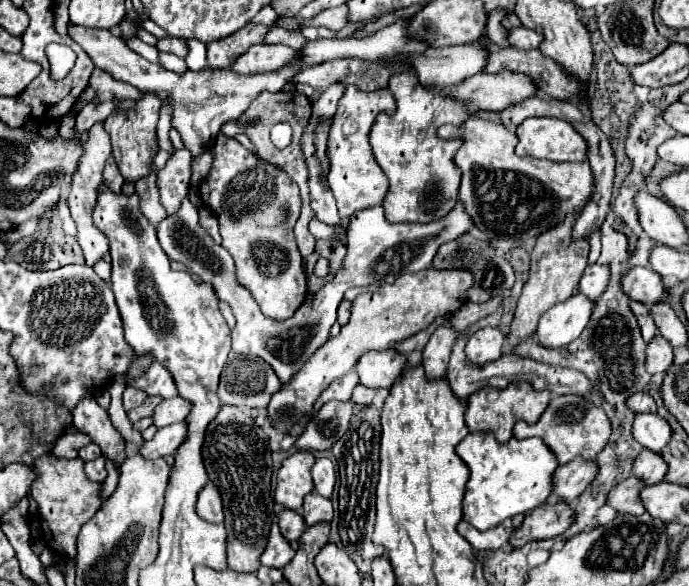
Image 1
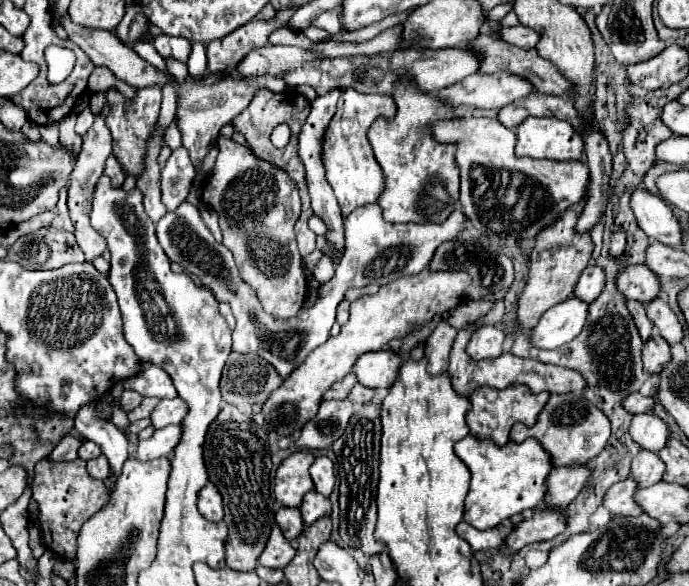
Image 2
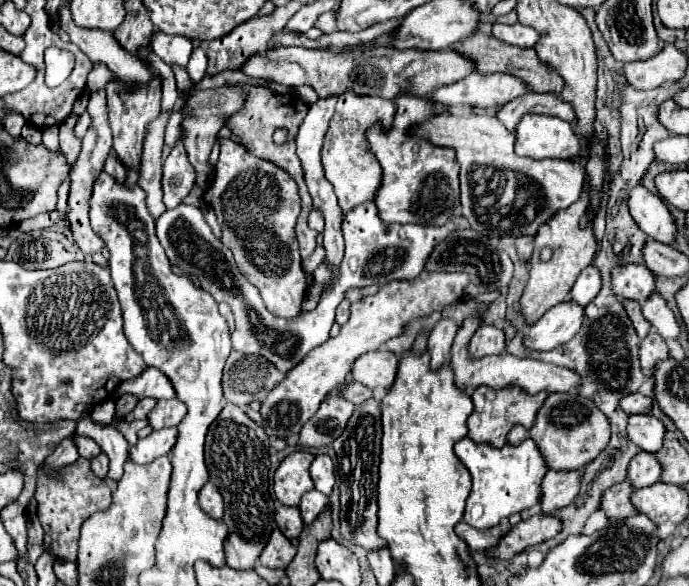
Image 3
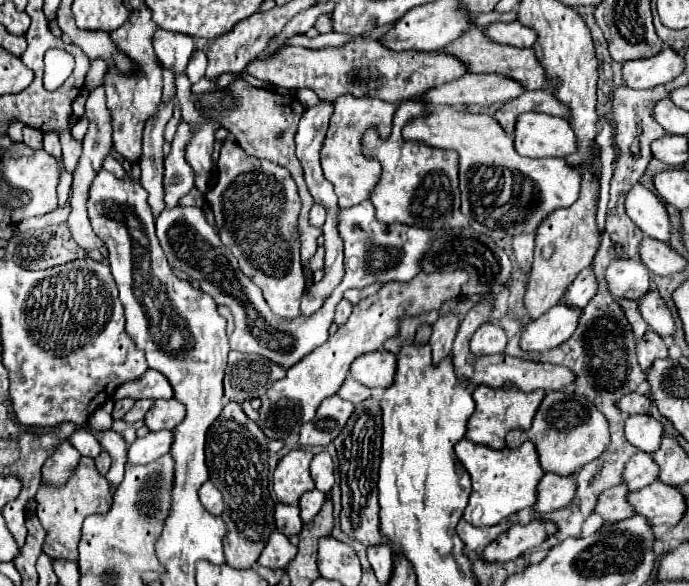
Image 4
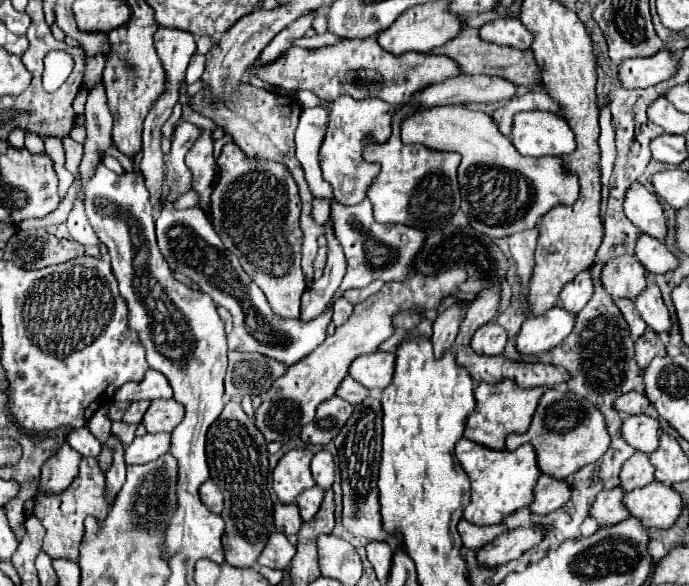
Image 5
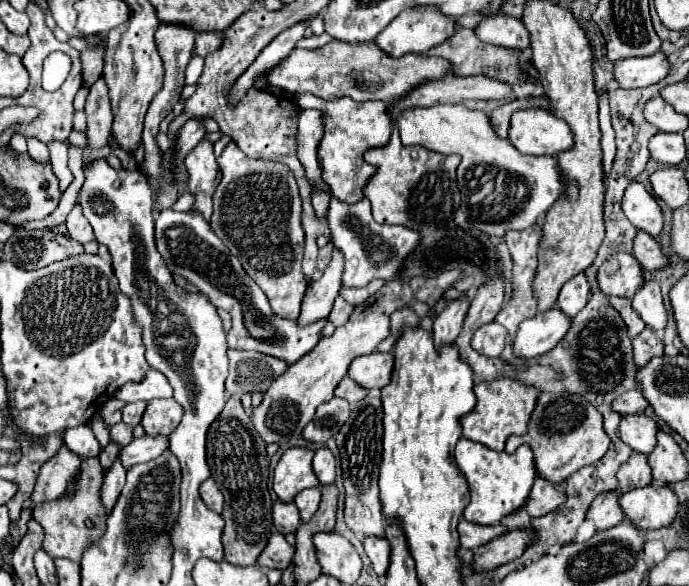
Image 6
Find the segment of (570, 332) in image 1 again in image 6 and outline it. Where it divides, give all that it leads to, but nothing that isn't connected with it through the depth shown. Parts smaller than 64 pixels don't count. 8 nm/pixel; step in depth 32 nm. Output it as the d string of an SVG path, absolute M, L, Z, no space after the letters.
M558 308L528 318L518 326L516 338L512 342L514 356L524 360L542 356L544 352L552 350L562 340L562 336L566 336L568 328L570 320Z

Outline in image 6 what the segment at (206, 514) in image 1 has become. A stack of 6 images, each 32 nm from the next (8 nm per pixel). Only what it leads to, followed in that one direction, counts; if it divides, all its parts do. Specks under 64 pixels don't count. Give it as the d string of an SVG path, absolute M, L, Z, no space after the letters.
M212 478L204 480L202 486L200 486L200 498L204 500L204 504L214 510L214 512L222 512L222 492L218 490L218 486L214 484Z

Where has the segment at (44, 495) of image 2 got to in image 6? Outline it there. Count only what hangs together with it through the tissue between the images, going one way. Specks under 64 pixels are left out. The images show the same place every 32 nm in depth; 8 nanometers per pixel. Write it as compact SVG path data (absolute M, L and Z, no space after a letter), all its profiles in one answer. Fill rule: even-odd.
M88 458L82 462L82 474L74 496L62 496L58 500L36 506L34 520L44 528L44 550L50 552L52 558L68 558L80 562L86 546L92 546L94 542L98 542L98 538L102 538L106 530L106 514L98 498L98 488L102 486L102 478L104 472L100 468L98 458ZM86 520L92 520L94 526L88 528Z

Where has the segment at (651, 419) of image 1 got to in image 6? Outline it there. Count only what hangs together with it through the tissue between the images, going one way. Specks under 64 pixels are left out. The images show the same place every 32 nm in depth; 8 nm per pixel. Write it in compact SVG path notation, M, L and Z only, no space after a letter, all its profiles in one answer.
M624 416L618 426L618 436L624 444L628 444L632 450L650 454L656 442L658 426L648 416Z

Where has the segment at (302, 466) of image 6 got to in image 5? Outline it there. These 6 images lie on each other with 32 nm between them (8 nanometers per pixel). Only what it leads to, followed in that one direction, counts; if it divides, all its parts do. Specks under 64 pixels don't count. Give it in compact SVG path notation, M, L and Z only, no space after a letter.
M292 448L278 460L272 488L280 502L292 504L302 490L316 486L316 480L310 472L312 456L314 454L308 448Z

